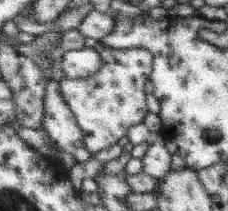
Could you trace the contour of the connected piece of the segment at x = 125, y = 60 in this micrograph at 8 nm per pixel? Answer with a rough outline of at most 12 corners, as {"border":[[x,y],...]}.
{"border":[[100,47],[103,65],[60,81],[97,153],[147,117],[147,48]]}

